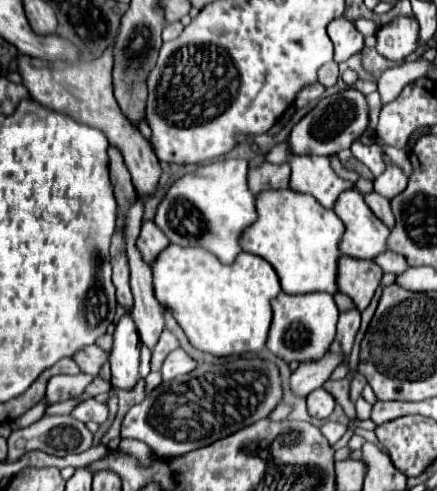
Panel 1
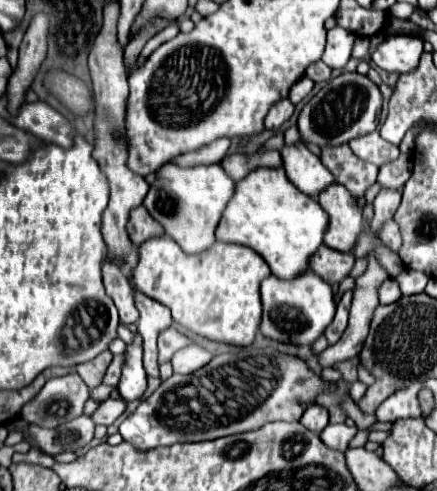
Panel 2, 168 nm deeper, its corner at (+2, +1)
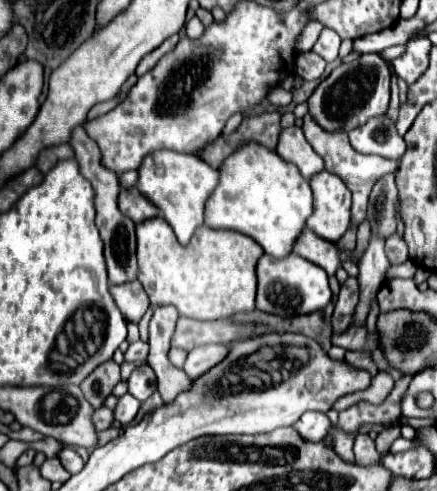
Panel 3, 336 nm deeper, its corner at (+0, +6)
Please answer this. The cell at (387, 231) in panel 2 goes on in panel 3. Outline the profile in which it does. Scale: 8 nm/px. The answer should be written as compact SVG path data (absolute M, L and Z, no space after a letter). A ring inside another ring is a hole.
M400 234L386 240L386 258L390 260L390 264L404 264L408 260L408 246Z

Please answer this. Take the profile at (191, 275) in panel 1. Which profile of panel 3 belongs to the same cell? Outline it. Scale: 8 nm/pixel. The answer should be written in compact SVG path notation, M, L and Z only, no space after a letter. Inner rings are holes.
M162 216L136 224L140 284L156 306L174 306L180 316L218 320L254 310L256 262L264 254L250 236L234 230L200 226L192 240L182 246Z

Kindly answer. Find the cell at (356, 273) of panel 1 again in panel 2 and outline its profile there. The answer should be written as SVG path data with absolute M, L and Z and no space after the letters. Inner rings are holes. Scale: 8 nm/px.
M324 245L324 249L318 249L318 253L314 255L314 261L310 261L310 267L326 283L334 285L334 283L340 283L342 279L348 277L348 273L354 267L354 261L356 261L354 255L334 251Z

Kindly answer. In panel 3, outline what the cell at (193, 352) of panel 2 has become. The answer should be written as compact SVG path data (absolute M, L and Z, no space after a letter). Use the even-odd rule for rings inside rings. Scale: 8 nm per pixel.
M224 344L198 346L198 348L188 352L188 358L186 358L186 364L184 364L184 372L192 380L196 380L202 374L206 374L208 368L214 368L216 364L220 364L224 360L224 356L228 356L228 346L224 346Z

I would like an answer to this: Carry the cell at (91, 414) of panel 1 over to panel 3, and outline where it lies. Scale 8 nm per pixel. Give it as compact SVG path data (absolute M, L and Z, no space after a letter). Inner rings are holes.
M124 394L124 396L120 398L120 402L118 402L118 408L114 408L114 416L116 416L116 420L118 420L120 424L126 426L126 424L130 424L130 422L136 418L138 410L140 410L140 402L138 402L134 396Z

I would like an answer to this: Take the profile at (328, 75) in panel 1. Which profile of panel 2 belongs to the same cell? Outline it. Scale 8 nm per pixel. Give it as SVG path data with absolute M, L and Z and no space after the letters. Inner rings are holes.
M318 61L318 63L314 63L308 71L306 71L306 75L312 79L312 81L330 81L330 77L332 77L332 69L324 63L324 61Z

